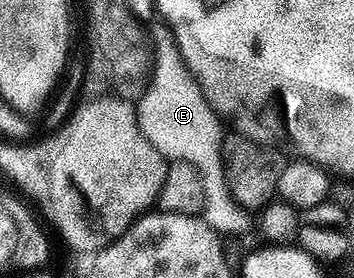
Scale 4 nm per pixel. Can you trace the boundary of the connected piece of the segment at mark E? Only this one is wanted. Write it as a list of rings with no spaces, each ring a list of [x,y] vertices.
[[[157,24],[156,27],[151,27],[150,34],[154,39],[152,76],[143,96],[138,99],[136,111],[141,132],[165,160],[194,164],[194,168],[198,168],[202,176],[202,188],[206,188],[202,217],[217,234],[227,236],[240,234],[251,226],[253,229],[253,215],[234,200],[228,181],[224,178],[222,148],[226,130],[220,127],[220,115],[212,109],[195,76],[190,72],[172,31],[163,24]]]

